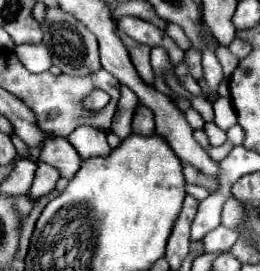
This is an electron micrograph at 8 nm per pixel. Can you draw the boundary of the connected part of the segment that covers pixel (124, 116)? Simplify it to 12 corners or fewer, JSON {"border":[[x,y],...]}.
{"border":[[122,85],[112,119],[112,133],[124,139],[132,133],[130,121],[138,101]]}

